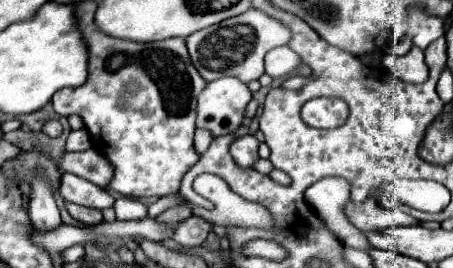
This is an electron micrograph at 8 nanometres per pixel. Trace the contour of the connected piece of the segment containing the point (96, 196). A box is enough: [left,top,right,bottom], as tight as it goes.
[60,173,114,209]

